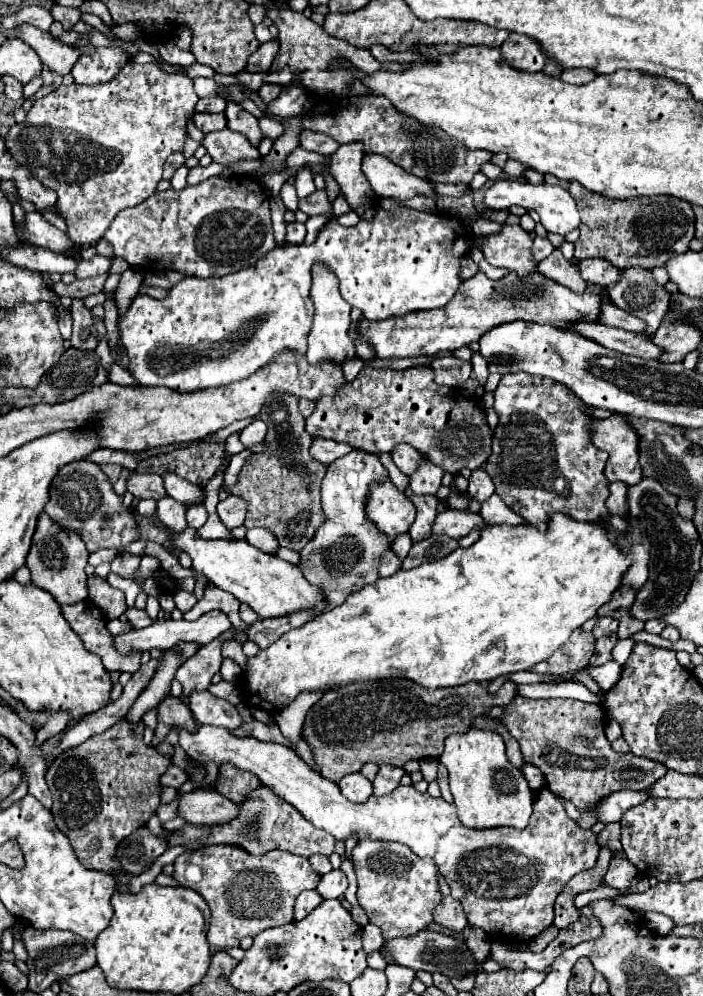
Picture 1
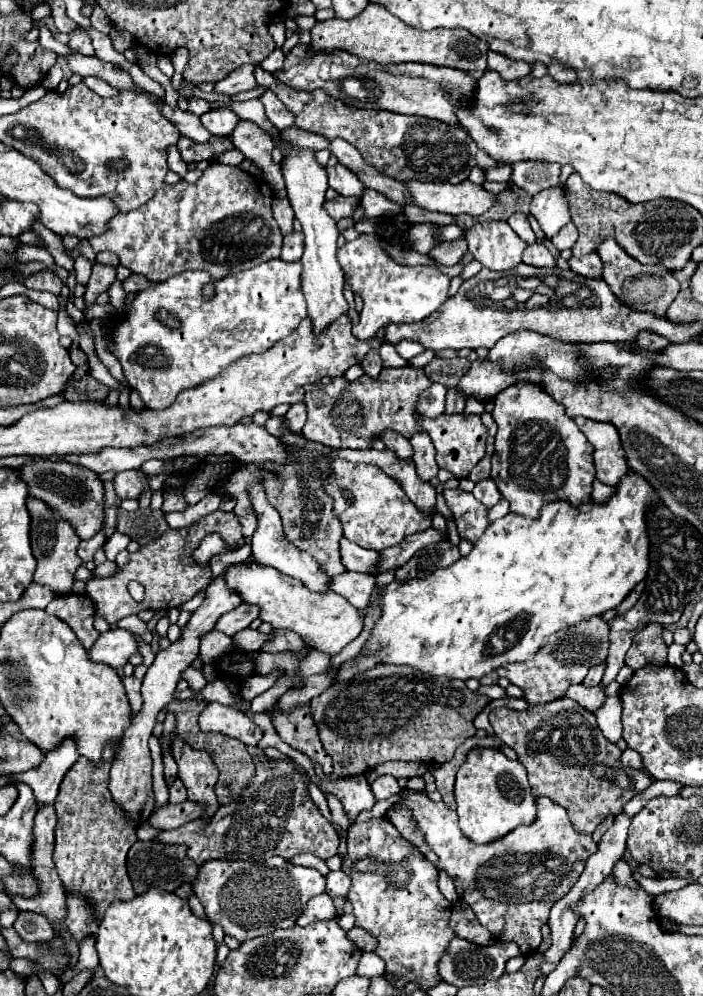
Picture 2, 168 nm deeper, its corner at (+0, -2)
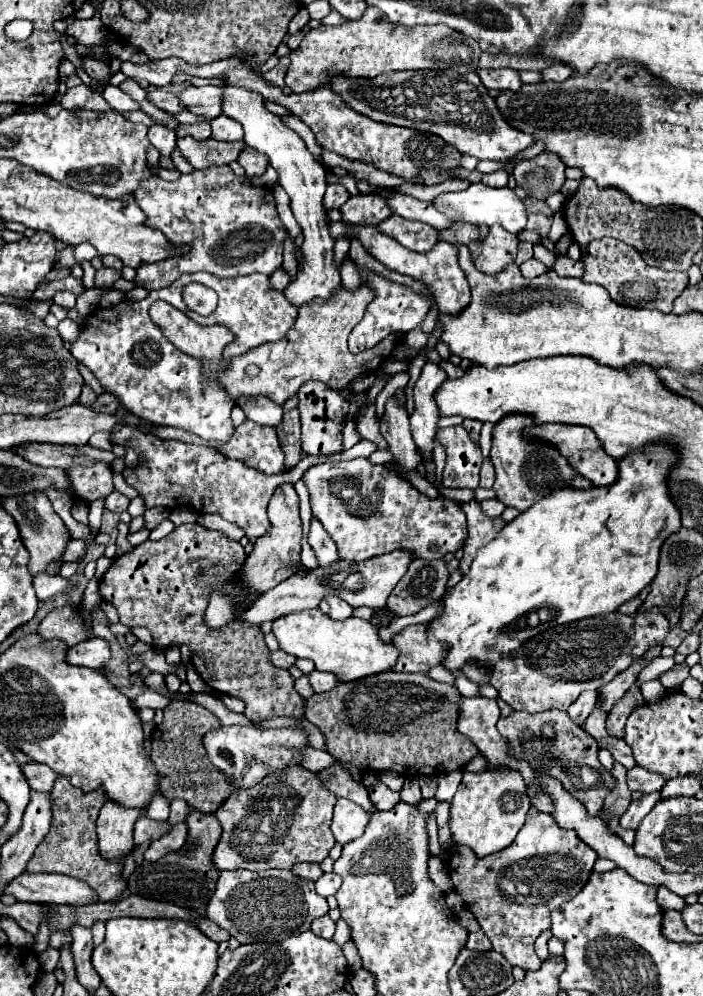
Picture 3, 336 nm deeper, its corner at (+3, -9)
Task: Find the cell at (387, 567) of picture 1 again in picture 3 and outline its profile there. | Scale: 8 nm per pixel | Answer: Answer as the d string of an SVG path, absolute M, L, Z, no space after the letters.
M311 520L311 532L309 532L309 544L317 554L317 562L321 568L331 566L333 562L341 560L339 558L339 548L337 544L331 540L331 536L327 536L327 532L323 530L323 526L317 520Z

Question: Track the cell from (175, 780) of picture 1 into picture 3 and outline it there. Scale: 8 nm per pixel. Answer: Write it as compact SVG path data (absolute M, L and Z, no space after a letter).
M171 800L171 814L169 814L169 822L177 824L183 822L189 814L189 806L185 800Z

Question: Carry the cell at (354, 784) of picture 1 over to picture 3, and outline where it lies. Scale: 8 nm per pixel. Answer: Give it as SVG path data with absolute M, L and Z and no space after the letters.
M337 798L335 810L333 810L331 832L339 844L347 844L363 834L369 818L371 818L371 814L365 812L363 808L359 808L359 804L355 804L347 798Z

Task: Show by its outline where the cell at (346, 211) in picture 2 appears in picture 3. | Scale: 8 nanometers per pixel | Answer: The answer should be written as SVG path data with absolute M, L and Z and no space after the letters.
M371 194L351 196L339 208L339 212L341 212L341 222L349 226L373 226L391 214L387 204L383 204L383 200L377 200Z

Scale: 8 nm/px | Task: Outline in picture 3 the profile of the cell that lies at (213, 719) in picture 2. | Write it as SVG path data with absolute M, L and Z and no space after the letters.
M221 726L203 736L203 746L207 750L207 756L211 764L215 764L219 770L223 770L227 776L231 776L233 790L247 788L257 784L267 772L285 768L289 762L299 764L299 760L289 752L291 748L303 748L307 744L307 738L303 730L297 728L249 728L249 726Z

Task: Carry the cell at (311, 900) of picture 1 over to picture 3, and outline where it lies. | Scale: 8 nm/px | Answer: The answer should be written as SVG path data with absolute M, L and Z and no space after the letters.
M327 914L325 916L319 916L311 924L311 932L317 934L317 936L321 936L321 938L331 938L333 932L335 932L335 922Z

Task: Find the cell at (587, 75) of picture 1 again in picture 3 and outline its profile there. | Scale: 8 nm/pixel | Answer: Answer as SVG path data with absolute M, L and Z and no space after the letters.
M553 64L553 66L549 66L549 68L545 68L545 70L541 72L543 80L553 80L553 82L563 82L563 80L567 80L571 74L573 74L571 68L567 68L565 64Z

